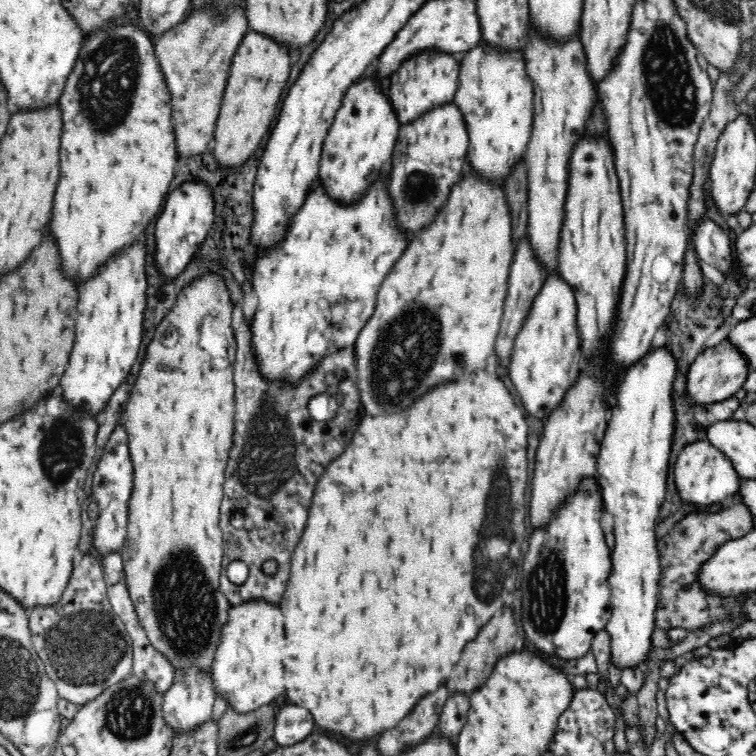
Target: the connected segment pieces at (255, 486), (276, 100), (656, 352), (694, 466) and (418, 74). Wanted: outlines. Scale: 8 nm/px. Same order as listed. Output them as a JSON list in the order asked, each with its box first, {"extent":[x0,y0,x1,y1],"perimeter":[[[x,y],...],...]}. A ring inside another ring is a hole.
[{"extent":[219,315,360,604],"perimeter":[[[244,315],[236,328],[236,360],[234,360],[234,382],[236,382],[236,418],[234,418],[234,444],[229,450],[226,476],[223,484],[223,497],[220,503],[219,529],[223,536],[222,576],[220,576],[220,589],[232,604],[240,604],[246,599],[270,600],[278,602],[284,594],[288,572],[294,548],[302,536],[306,526],[306,508],[310,506],[314,486],[324,466],[338,456],[346,444],[350,442],[350,436],[354,434],[354,428],[358,428],[360,420],[360,389],[358,389],[358,368],[356,362],[355,345],[346,345],[337,351],[324,355],[312,370],[308,370],[298,382],[284,381],[282,377],[268,379],[262,376],[256,352],[252,345],[252,320]],[[336,369],[344,369],[347,378],[341,381],[334,377]],[[337,386],[338,392],[343,394],[344,400],[338,411],[328,420],[316,420],[311,416],[308,402],[318,394],[330,394],[330,388]],[[231,560],[242,560],[248,565],[249,575],[242,585],[236,585],[228,581],[225,566]],[[273,560],[276,562],[276,571],[272,574],[264,571],[264,564]]]},{"extent":[214,29,294,164],"perimeter":[[[252,29],[244,35],[230,66],[226,92],[214,132],[216,157],[224,164],[238,164],[246,160],[261,144],[270,124],[276,119],[282,92],[290,76],[294,56],[284,41],[276,41]]]},{"extent":[596,346,678,670],"perimeter":[[[654,346],[632,365],[622,382],[617,384],[615,403],[609,412],[609,421],[603,436],[596,461],[596,477],[601,484],[605,512],[614,517],[615,545],[611,551],[611,573],[607,584],[610,589],[611,615],[605,629],[610,634],[610,660],[622,670],[645,662],[647,652],[652,648],[650,634],[655,629],[654,615],[658,600],[658,579],[660,576],[660,553],[656,540],[656,520],[666,496],[670,454],[676,430],[676,407],[674,407],[674,383],[677,380],[678,364],[674,353],[664,346]]]},{"extent":[674,439,740,504],"perimeter":[[[702,439],[687,444],[678,454],[674,464],[675,483],[682,502],[696,504],[712,504],[721,502],[740,491],[738,473],[730,458],[716,448],[710,440]]]},{"extent":[388,48,459,124],"perimeter":[[[423,48],[404,58],[389,76],[388,96],[400,124],[407,123],[423,112],[452,101],[458,86],[459,56],[438,49]]]}]

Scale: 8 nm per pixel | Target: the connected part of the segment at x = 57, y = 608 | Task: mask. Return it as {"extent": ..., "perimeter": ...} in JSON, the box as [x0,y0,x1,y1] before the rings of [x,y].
{"extent":[26,555,133,705],"perimeter":[[[77,555],[67,587],[58,602],[49,605],[34,605],[26,608],[29,615],[29,630],[35,651],[43,660],[47,675],[54,681],[58,694],[74,704],[81,705],[98,696],[111,684],[128,676],[133,670],[133,648],[125,624],[112,610],[103,579],[100,558],[92,555]]]}

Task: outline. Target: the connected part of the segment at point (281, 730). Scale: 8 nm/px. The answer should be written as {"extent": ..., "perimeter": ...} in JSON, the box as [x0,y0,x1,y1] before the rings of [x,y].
{"extent":[273,702,314,746],"perimeter":[[[283,702],[277,712],[273,738],[277,745],[292,746],[310,736],[314,725],[314,718],[310,716],[308,708]]]}

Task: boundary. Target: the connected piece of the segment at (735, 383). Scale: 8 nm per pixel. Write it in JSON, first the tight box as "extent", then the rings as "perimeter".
{"extent":[687,337,751,406],"perimeter":[[[727,337],[712,347],[705,347],[695,358],[687,375],[688,399],[692,405],[700,403],[704,406],[713,402],[726,401],[743,388],[750,373],[751,365],[748,357],[736,345],[732,345],[732,341]]]}

